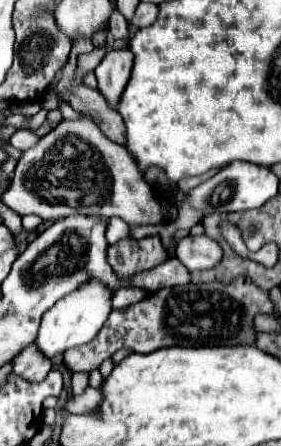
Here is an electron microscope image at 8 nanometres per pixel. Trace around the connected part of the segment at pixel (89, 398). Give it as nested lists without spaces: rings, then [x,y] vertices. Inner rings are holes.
[[[87,387],[83,395],[79,397],[73,397],[65,409],[69,409],[69,413],[75,413],[75,415],[85,415],[85,413],[95,413],[101,405],[101,399],[103,399],[103,391],[101,389],[93,389],[93,387]]]

